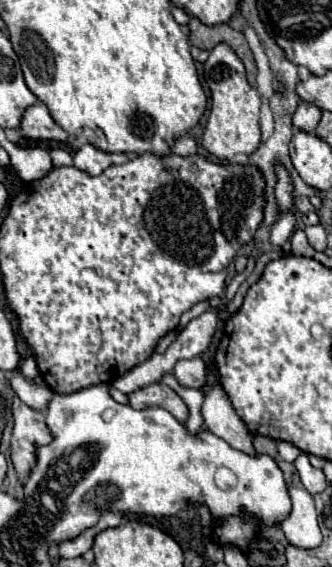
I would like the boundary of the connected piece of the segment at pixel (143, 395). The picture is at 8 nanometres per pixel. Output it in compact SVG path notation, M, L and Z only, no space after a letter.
M164 384L146 386L142 390L132 392L128 398L130 398L130 406L136 408L136 410L150 408L150 406L160 406L160 408L168 410L182 424L188 418L188 408L182 402L182 398L174 390L170 390L168 386L164 386Z

